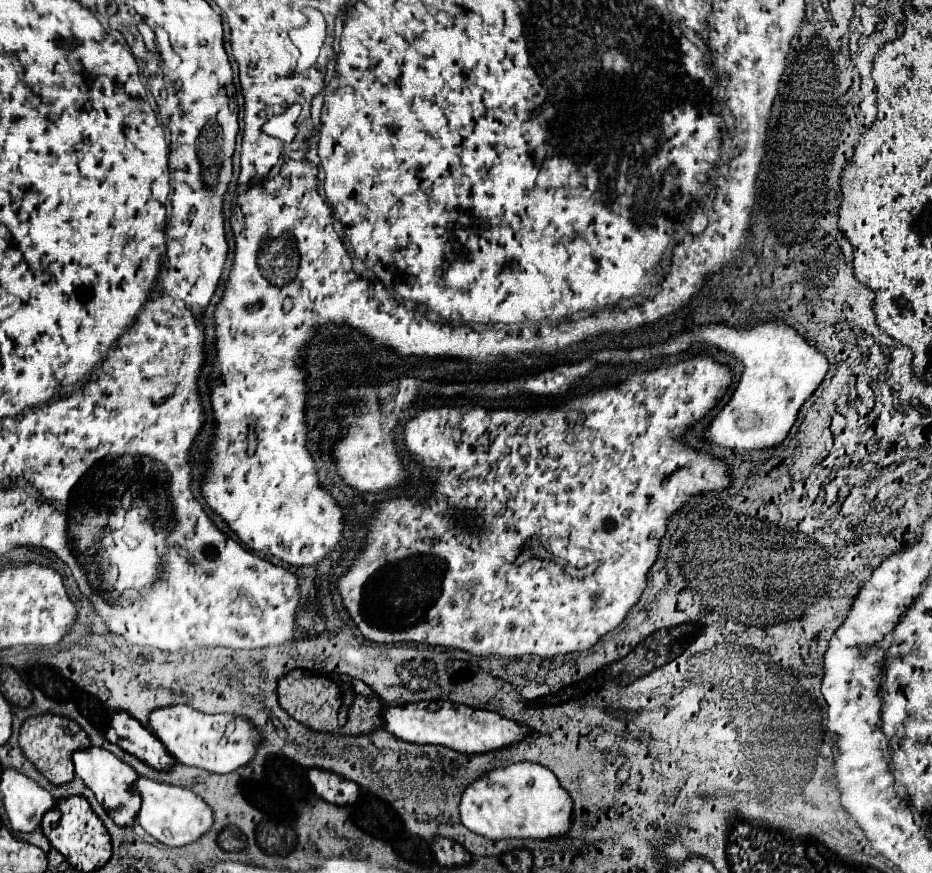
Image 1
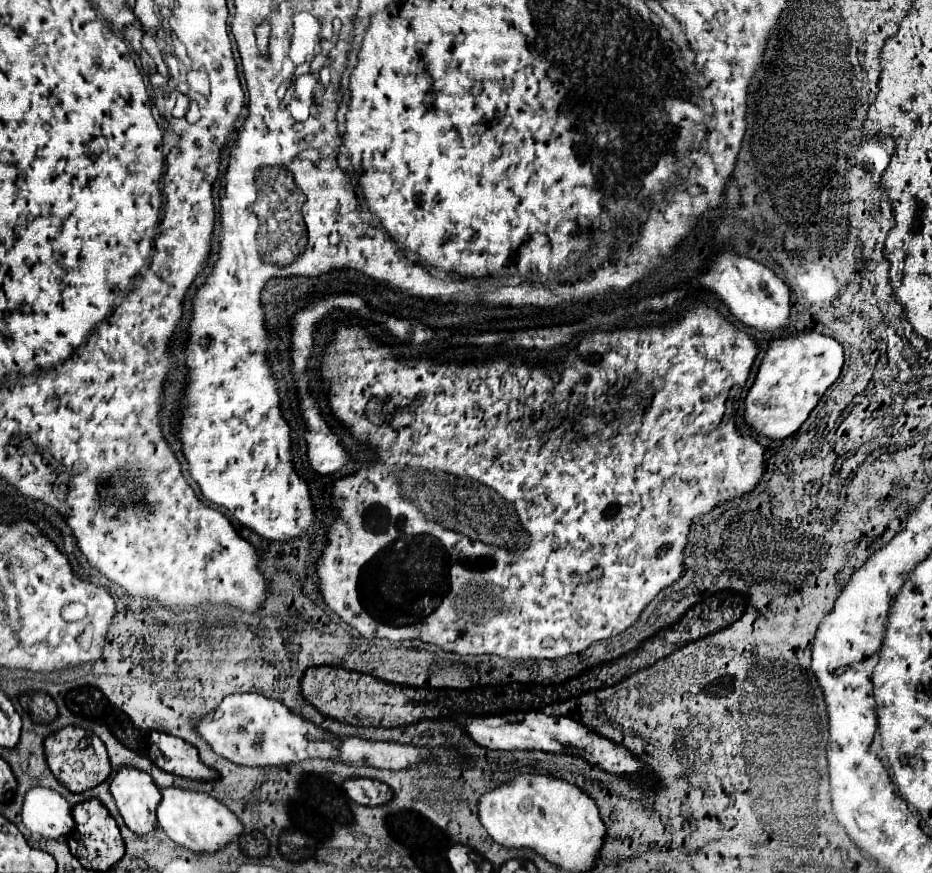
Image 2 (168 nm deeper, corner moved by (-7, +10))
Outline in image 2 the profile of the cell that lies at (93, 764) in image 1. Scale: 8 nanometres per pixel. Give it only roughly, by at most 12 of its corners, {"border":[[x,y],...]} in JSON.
{"border":[[118,766],[110,794],[132,832],[154,830],[160,788]]}

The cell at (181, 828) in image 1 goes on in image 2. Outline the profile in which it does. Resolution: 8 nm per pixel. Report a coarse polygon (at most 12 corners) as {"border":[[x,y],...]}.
{"border":[[162,788],[158,826],[176,844],[216,852],[240,820],[204,790]]}

